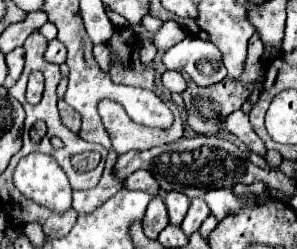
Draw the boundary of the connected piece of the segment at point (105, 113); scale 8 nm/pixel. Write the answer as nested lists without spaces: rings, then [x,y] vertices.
[[[108,99],[98,103],[98,113],[112,139],[112,147],[118,155],[122,155],[126,151],[144,151],[154,145],[164,145],[166,141],[178,141],[182,137],[184,129],[182,129],[180,113],[178,113],[174,101],[170,101],[170,99],[164,99],[164,101],[174,111],[174,125],[170,129],[154,129],[154,127],[134,123],[126,115],[126,111],[120,103],[114,103]]]

